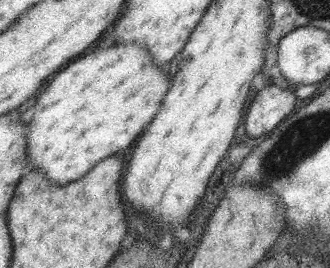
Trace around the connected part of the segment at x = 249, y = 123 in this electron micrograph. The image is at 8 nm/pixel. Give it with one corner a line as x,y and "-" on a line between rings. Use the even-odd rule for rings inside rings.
270,84
265,89
257,90
243,119
245,133
249,137
265,137
279,121
291,114
295,103
297,97
287,88

